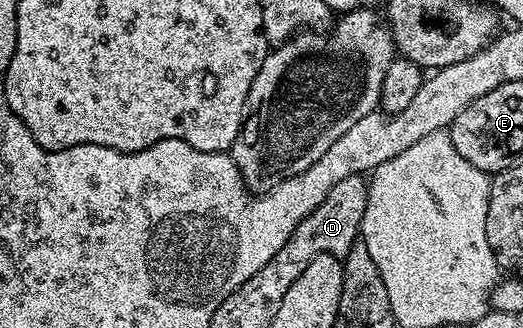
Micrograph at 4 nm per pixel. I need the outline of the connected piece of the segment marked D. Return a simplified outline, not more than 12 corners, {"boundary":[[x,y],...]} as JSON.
{"boundary":[[340,178],[288,238],[290,274],[359,243],[370,189]]}

